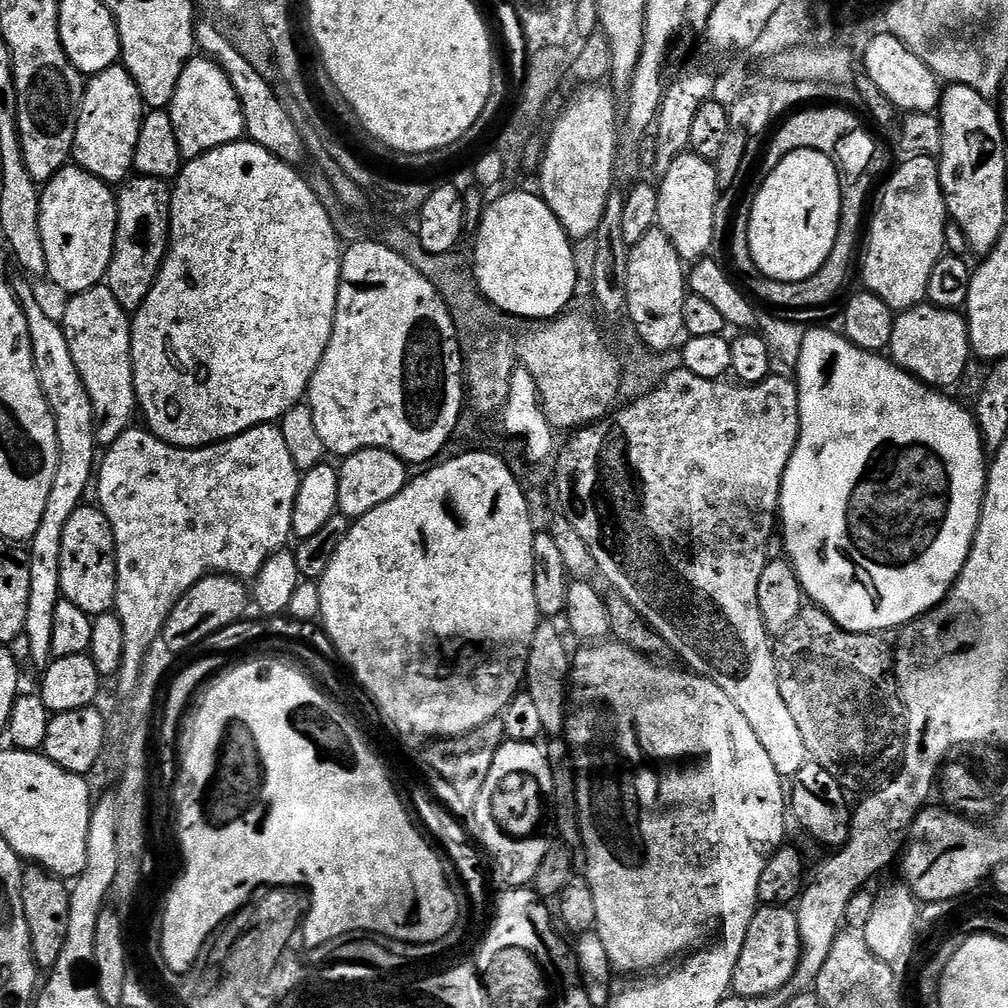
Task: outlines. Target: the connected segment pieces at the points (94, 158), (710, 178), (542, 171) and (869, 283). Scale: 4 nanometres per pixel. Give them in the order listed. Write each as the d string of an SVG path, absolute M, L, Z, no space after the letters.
M113 66L102 70L87 81L84 89L84 101L80 104L78 126L72 143L71 159L75 167L84 168L92 176L97 176L109 186L119 186L133 175L134 150L138 146L138 134L146 115L146 105L134 86L134 78L122 66Z
M689 150L674 158L674 162L670 162L670 170L666 170L659 179L656 227L664 231L666 238L670 238L681 260L695 262L705 259L711 253L716 237L715 206L722 196L717 165Z
M584 86L568 108L560 112L560 117L547 129L548 145L545 156L542 158L538 171L540 177L539 195L544 197L558 222L572 240L581 240L587 236L595 236L598 222L602 222L602 214L606 210L606 198L610 198L610 190L614 186L614 177L617 175L618 157L618 114L616 118L616 100L607 87Z
M909 155L905 164L893 174L880 196L880 205L872 216L872 225L868 228L868 245L863 245L864 284L867 291L878 294L886 306L893 310L913 308L928 300L930 274L938 266L940 257L945 255L944 231L950 217L948 207L944 205L944 195L940 185L940 166L931 155Z

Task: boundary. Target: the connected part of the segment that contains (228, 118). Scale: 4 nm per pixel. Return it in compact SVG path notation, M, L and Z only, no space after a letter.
M207 58L188 61L182 70L182 78L178 78L178 90L174 90L174 98L166 111L174 122L178 150L185 161L198 158L215 148L235 144L245 135L244 115L238 94L228 75Z

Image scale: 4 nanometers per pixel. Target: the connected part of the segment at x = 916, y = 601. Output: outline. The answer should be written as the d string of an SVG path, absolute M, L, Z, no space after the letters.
M809 327L807 329L801 346L801 354L796 362L795 381L796 389L798 390L798 398L800 399L800 437L796 443L794 454L786 466L786 474L784 475L782 490L780 491L780 510L778 513L778 520L782 525L782 532L784 528L784 548L788 551L788 553L786 553L786 559L788 563L792 565L793 570L798 574L798 582L801 588L804 589L805 597L807 597L815 607L823 608L826 614L830 614L830 618L834 618L834 622L839 628L844 628L847 632L875 632L877 634L887 633L887 628L896 628L895 630L903 629L905 626L911 625L913 620L918 620L920 617L932 611L932 609L937 608L937 606L948 597L948 592L951 590L953 584L956 583L958 574L962 574L962 566L966 566L966 558L972 549L974 534L978 530L978 522L980 521L984 491L988 488L988 469L990 467L986 456L984 460L986 449L984 447L984 440L980 436L980 428L976 424L976 417L969 409L967 412L967 410L963 408L965 405L961 403L959 399L953 398L954 400L951 400L951 398L948 397L951 395L934 388L929 388L928 385L920 380L914 379L906 370L902 370L897 364L892 363L887 355L862 350L849 342L839 331L827 332L824 328Z

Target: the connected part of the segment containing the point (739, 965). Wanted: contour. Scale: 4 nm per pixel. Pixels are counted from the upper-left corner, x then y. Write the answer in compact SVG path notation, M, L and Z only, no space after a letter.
M788 906L757 907L750 922L750 930L746 930L742 952L738 954L738 962L734 966L731 991L737 996L748 998L781 992L796 973L799 964L800 935L795 911Z

